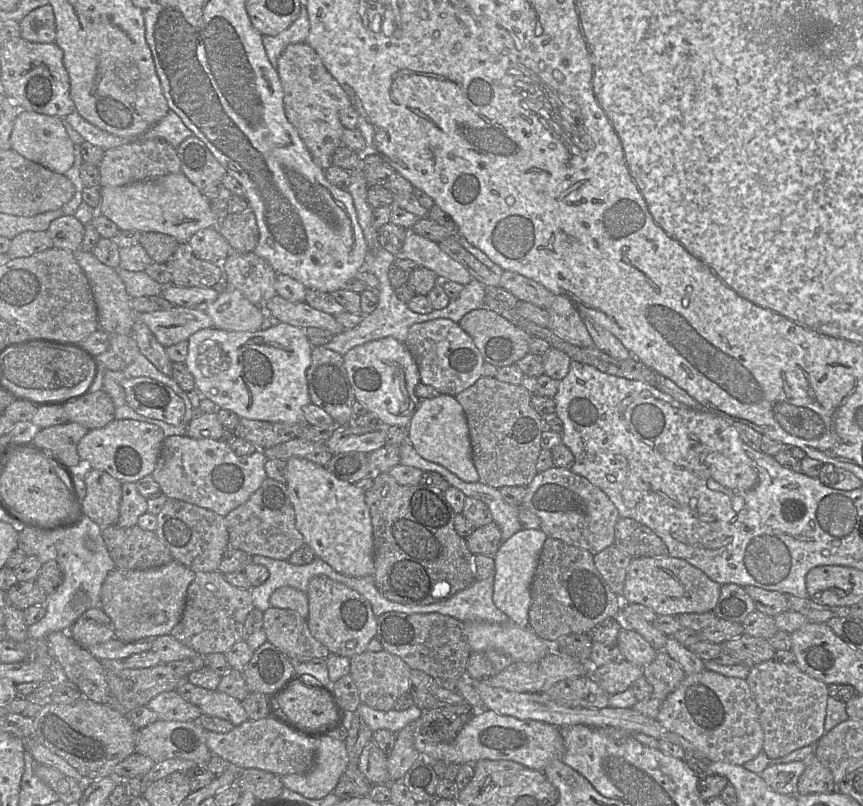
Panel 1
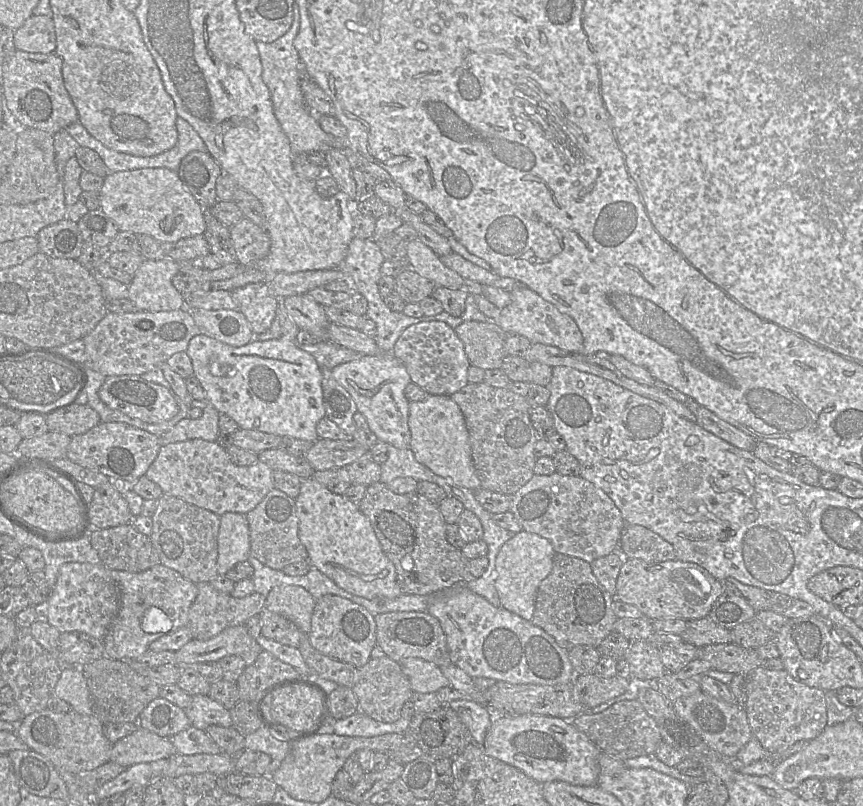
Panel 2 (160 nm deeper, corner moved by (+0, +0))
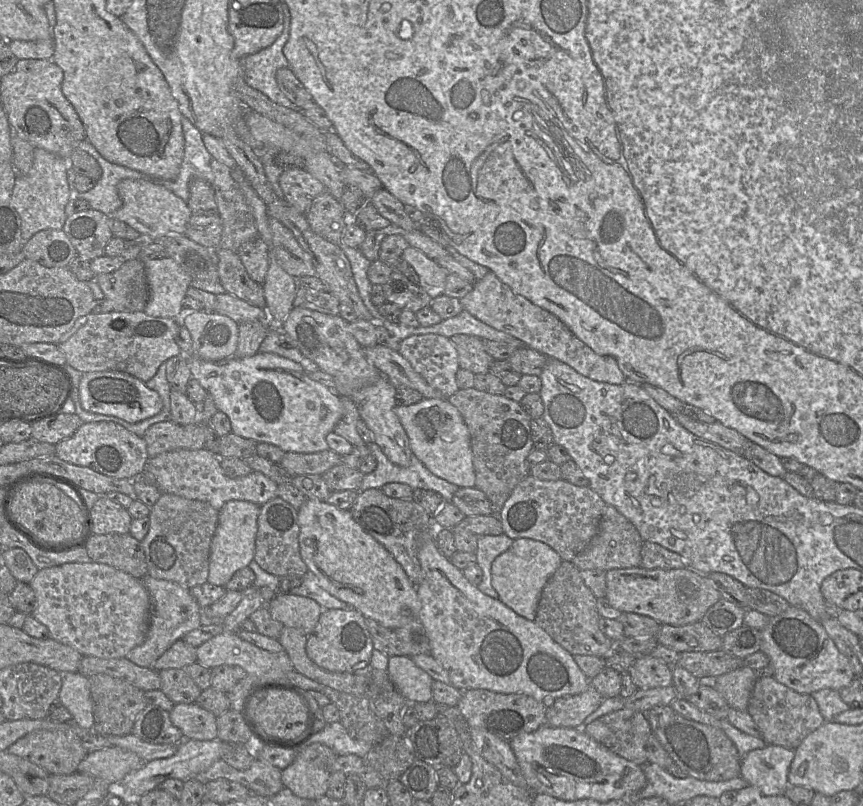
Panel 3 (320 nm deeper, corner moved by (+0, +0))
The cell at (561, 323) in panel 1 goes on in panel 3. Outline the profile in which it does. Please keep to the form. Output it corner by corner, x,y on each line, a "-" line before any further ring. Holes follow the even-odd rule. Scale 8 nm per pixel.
489,271
466,297
460,299
465,311
490,327
507,333
520,340
523,346
534,349
548,358
559,360
579,374
608,384
620,385
626,382
623,372
612,356
596,354
589,346
578,339
555,315
533,304
522,295
514,293

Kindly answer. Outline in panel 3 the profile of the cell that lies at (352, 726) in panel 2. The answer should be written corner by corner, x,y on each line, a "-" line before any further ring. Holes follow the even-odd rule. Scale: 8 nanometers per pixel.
339,721
326,724
319,732
312,732
302,748
314,742
329,746
337,755
355,754
361,758
364,758
373,746
351,738

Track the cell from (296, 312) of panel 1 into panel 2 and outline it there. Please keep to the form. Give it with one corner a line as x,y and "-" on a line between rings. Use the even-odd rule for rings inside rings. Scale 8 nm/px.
332,322
329,325
329,341
364,356
376,356
382,353
374,338
368,337
358,329

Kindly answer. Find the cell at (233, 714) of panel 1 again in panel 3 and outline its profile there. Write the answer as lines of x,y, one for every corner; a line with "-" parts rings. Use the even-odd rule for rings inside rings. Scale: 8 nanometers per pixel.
197,703
174,704
169,717
172,724
181,731
184,740
217,738
217,717

